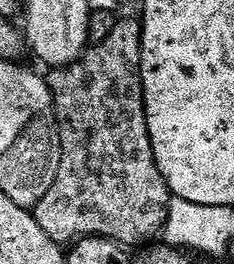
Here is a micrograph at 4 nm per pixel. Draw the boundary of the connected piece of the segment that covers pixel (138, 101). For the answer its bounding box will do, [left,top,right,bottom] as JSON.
[32,17,171,247]

